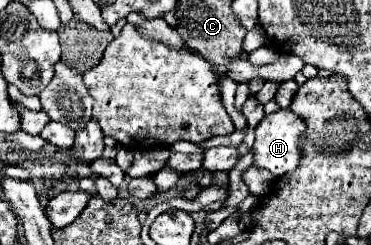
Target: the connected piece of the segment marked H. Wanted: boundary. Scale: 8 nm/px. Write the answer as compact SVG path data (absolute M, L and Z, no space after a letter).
M289 110L267 114L253 130L253 166L269 170L277 178L293 172L299 160L299 134L303 128L301 118Z

